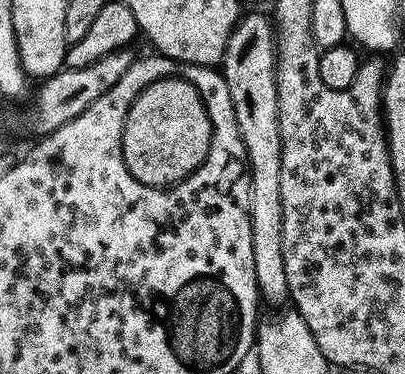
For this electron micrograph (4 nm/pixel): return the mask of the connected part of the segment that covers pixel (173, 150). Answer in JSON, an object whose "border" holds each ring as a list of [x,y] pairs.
{"border":[[[162,77],[140,92],[129,107],[122,131],[122,157],[129,173],[144,185],[171,187],[186,179],[206,160],[213,128],[199,91],[182,77]]]}

